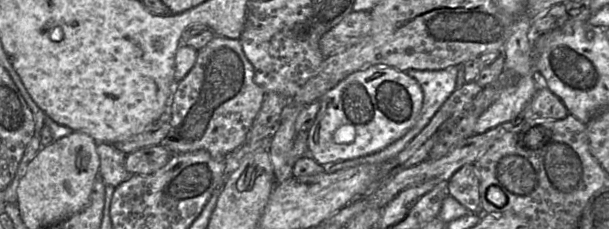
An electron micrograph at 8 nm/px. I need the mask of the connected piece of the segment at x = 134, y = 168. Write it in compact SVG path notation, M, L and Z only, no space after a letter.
M164 144L144 147L127 154L125 169L132 175L150 175L165 166L172 155Z

